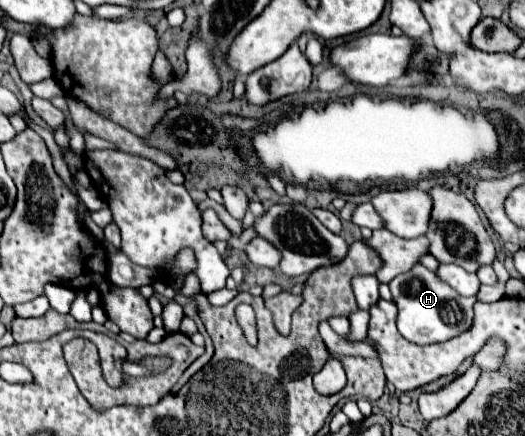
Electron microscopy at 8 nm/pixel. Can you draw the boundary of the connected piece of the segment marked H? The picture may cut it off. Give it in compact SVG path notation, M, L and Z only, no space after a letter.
M414 265L410 271L390 281L390 291L398 307L396 327L410 343L416 345L440 343L458 337L462 335L462 331L470 329L470 323L474 319L472 307L476 303L476 297L458 295L458 291L454 291L446 281L438 279L438 275L426 269L424 265Z

